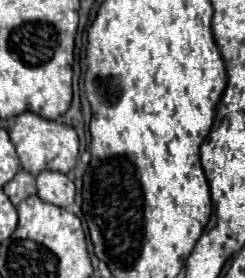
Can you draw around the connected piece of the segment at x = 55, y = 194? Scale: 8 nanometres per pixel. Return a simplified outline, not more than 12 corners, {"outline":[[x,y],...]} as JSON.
{"outline":[[52,170],[36,176],[38,196],[66,208],[74,202],[74,182]]}

